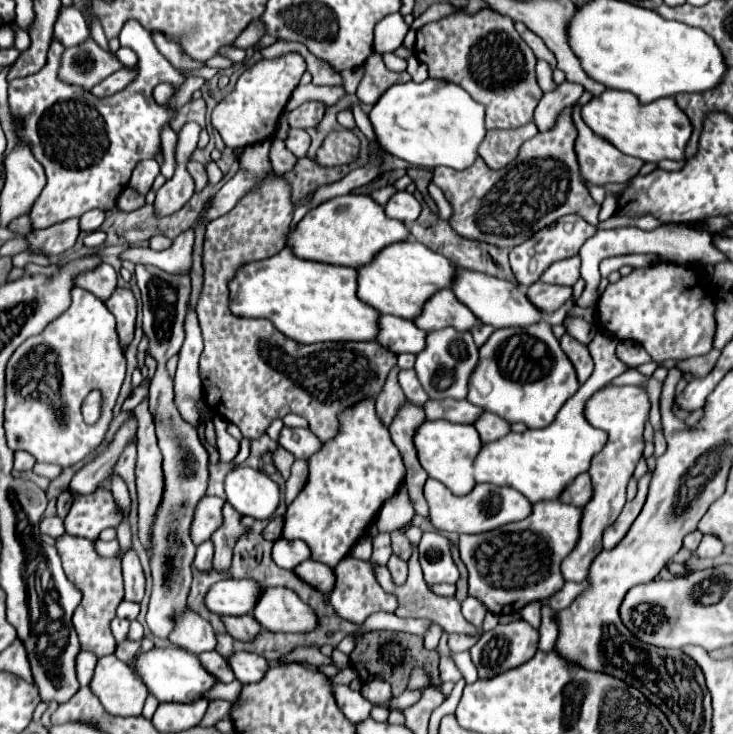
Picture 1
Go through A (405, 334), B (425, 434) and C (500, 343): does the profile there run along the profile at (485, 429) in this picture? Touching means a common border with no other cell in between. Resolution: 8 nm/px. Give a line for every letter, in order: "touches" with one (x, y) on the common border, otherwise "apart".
A: apart
B: touches (478, 433)
C: touches (498, 416)

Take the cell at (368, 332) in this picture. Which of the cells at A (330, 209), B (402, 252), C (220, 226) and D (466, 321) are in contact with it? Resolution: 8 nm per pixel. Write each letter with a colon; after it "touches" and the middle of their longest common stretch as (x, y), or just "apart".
A: touches (318, 261)
B: touches (363, 300)
C: touches (270, 319)
D: apart

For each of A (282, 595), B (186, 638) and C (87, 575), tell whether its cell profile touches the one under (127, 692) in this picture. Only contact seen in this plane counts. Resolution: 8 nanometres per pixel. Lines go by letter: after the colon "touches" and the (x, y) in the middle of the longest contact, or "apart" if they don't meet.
A: apart
B: apart
C: touches (105, 654)

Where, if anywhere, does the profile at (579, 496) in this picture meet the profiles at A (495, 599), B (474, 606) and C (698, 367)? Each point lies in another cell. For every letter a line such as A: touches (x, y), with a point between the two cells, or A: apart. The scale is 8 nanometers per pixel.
A: touches (570, 504)
B: apart
C: apart

